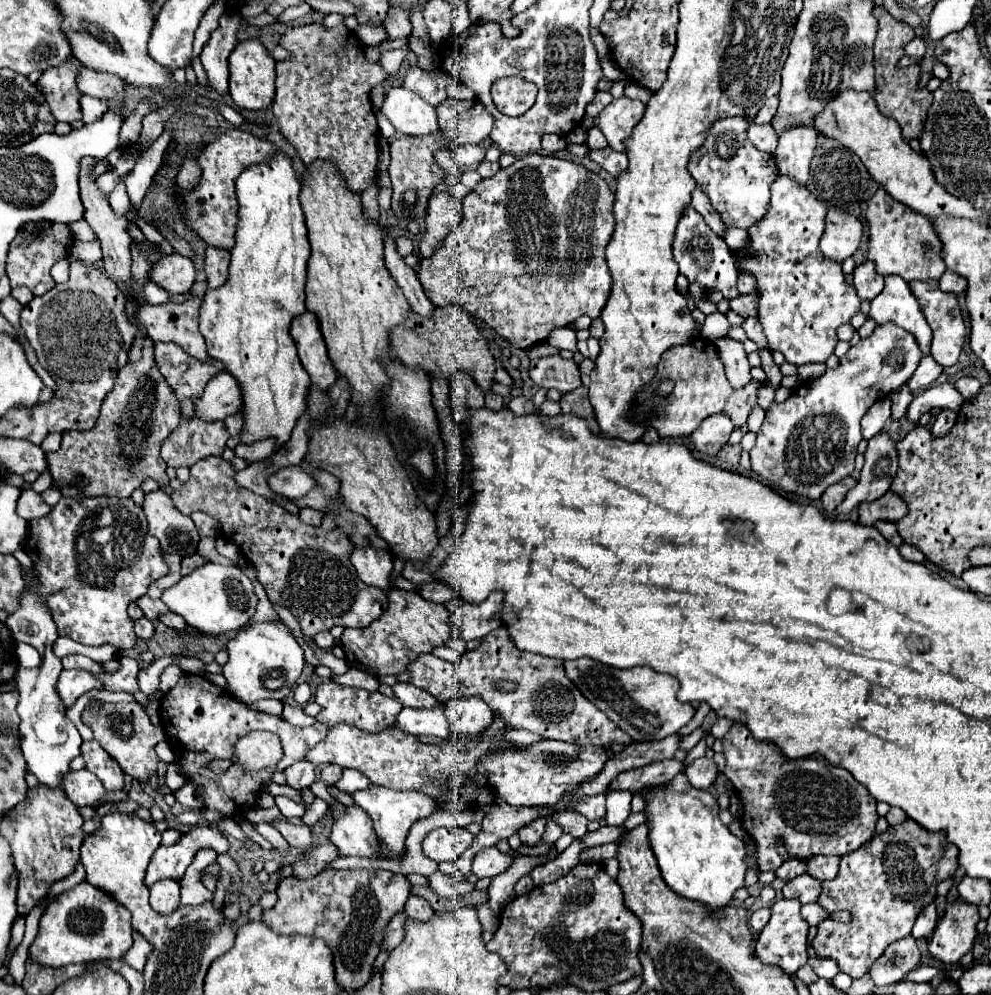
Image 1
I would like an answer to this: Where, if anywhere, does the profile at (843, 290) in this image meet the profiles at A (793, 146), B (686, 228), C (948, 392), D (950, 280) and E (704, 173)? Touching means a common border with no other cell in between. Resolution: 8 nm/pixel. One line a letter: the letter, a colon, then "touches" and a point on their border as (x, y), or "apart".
A: touches (792, 178)
B: touches (735, 262)
C: apart
D: apart
E: touches (768, 203)

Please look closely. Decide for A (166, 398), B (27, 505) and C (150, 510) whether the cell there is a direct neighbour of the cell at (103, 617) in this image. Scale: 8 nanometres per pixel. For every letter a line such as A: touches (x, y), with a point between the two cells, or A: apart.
A: touches (108, 496)
B: touches (41, 516)
C: touches (149, 532)

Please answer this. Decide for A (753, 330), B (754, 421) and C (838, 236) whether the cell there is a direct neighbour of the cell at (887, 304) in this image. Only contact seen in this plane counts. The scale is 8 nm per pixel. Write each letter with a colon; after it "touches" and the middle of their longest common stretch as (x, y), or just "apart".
A: apart
B: apart
C: apart

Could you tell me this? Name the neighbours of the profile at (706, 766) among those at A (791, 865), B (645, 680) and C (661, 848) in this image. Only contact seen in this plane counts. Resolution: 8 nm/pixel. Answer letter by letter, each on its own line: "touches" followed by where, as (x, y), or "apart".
A: apart
B: apart
C: touches (691, 784)

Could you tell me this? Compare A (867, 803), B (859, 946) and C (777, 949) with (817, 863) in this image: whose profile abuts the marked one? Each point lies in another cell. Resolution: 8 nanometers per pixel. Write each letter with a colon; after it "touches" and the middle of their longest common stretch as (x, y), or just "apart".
A: touches (823, 854)
B: touches (837, 874)
C: apart

